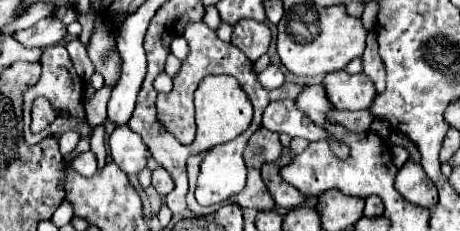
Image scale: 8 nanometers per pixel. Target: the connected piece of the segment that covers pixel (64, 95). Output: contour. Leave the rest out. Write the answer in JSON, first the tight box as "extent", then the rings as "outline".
{"extent":[24,43,92,145],"outline":[[[58,43],[58,45],[52,45],[52,47],[46,47],[46,49],[42,51],[40,65],[42,65],[42,75],[40,75],[40,79],[38,79],[36,85],[32,85],[30,89],[26,89],[24,99],[32,103],[38,95],[40,95],[40,97],[46,97],[46,99],[50,99],[52,103],[56,103],[58,109],[66,111],[66,117],[62,119],[62,125],[58,125],[58,127],[54,127],[54,125],[52,125],[52,127],[46,127],[46,129],[42,131],[44,135],[42,135],[42,133],[38,133],[38,135],[30,133],[30,121],[26,121],[26,117],[24,117],[24,141],[26,141],[28,145],[34,145],[34,143],[38,143],[40,139],[48,137],[50,133],[64,133],[64,131],[70,131],[70,129],[76,129],[82,139],[90,137],[92,131],[90,131],[90,125],[88,125],[86,113],[84,113],[84,89],[86,89],[86,85],[84,85],[84,81],[80,79],[80,75],[78,75],[76,71],[72,73],[74,65],[72,65],[72,61],[70,61],[70,55],[68,55],[66,47],[60,45],[60,43]]]}

